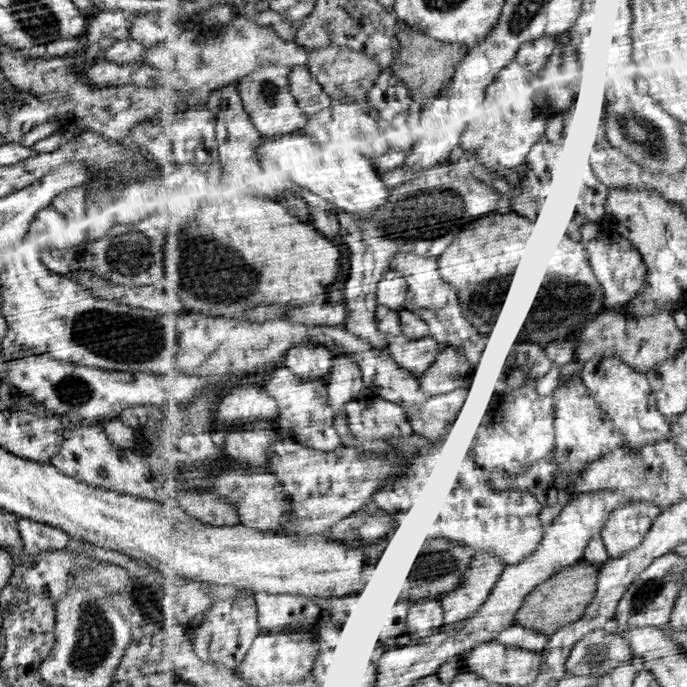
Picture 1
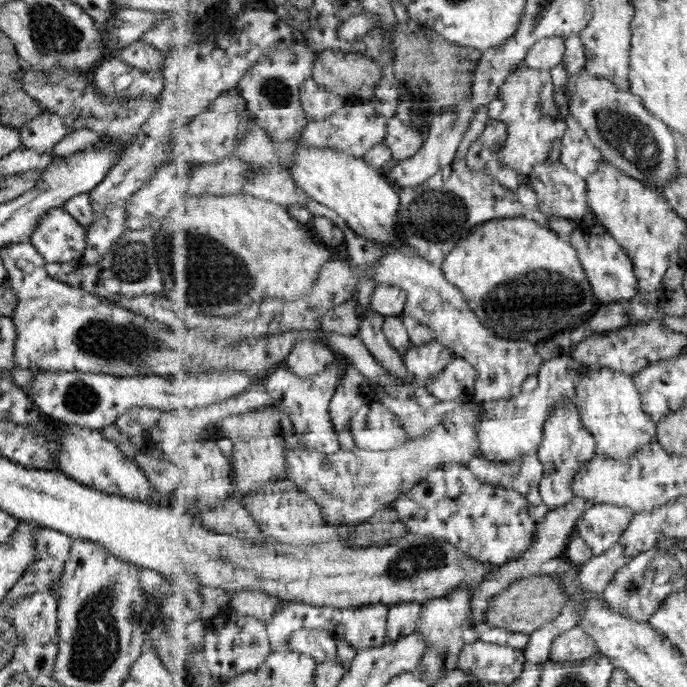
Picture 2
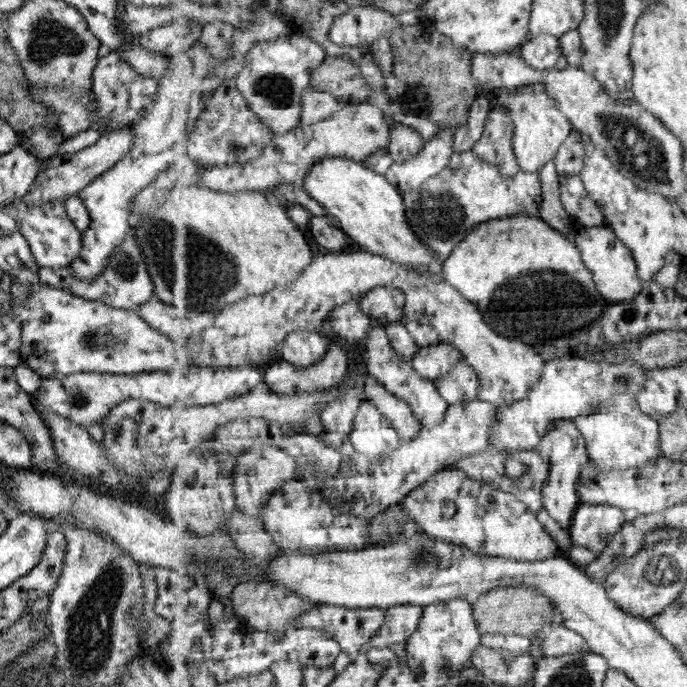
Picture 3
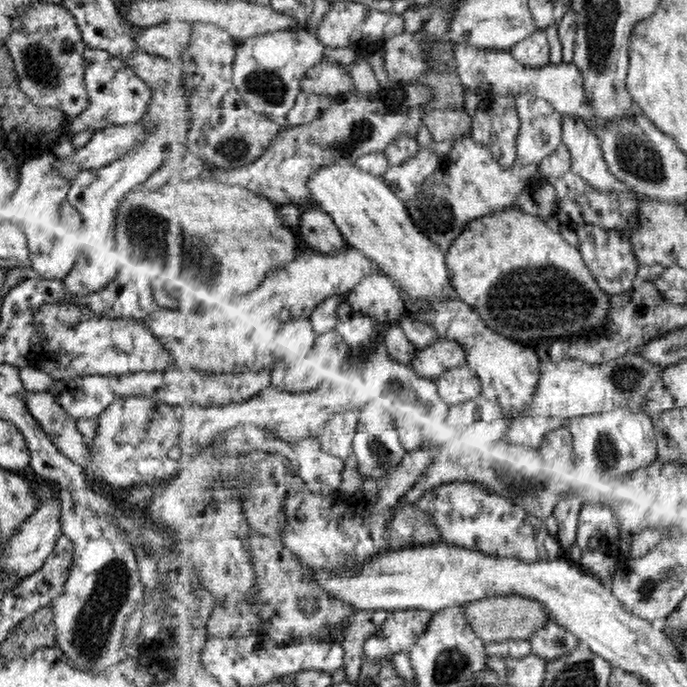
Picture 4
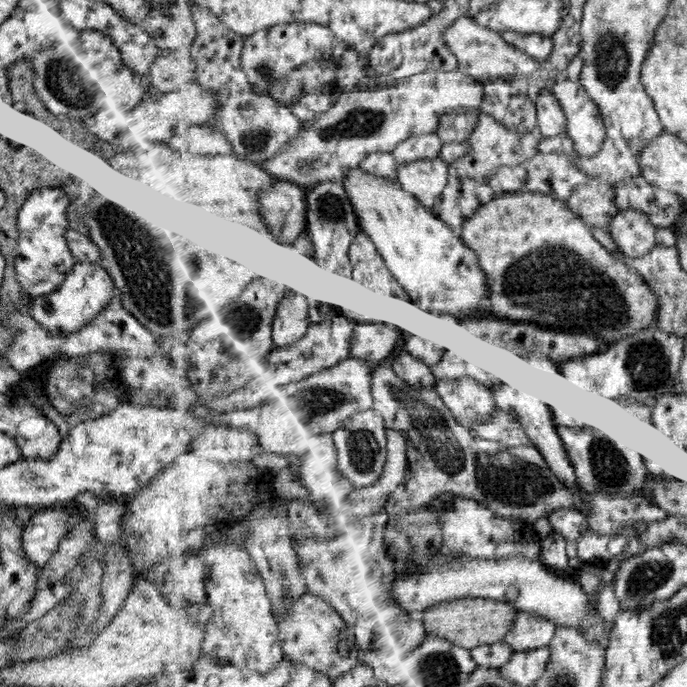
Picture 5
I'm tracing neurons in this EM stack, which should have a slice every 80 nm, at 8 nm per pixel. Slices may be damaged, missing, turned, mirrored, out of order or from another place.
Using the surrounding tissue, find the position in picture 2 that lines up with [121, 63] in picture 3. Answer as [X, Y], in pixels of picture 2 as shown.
[121, 63]

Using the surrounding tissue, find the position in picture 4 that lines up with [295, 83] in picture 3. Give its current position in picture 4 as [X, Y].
[290, 81]

